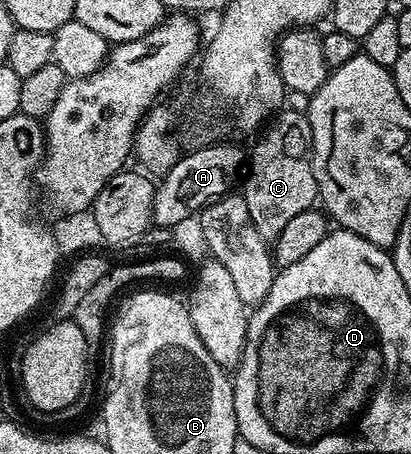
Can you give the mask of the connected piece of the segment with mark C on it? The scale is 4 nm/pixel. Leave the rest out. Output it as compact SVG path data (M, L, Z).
M282 109L274 120L268 125L269 130L258 142L253 156L249 158L247 171L241 186L241 195L249 209L250 220L263 240L274 242L285 230L286 224L297 214L303 213L305 209L312 207L318 199L319 187L316 175L312 170L312 126L306 112Z

